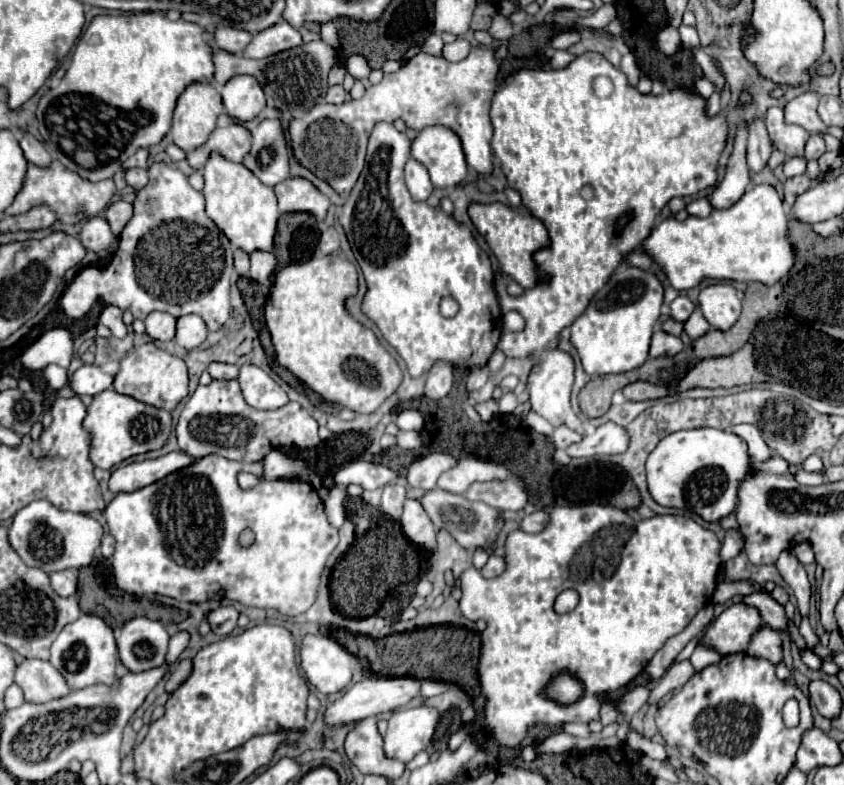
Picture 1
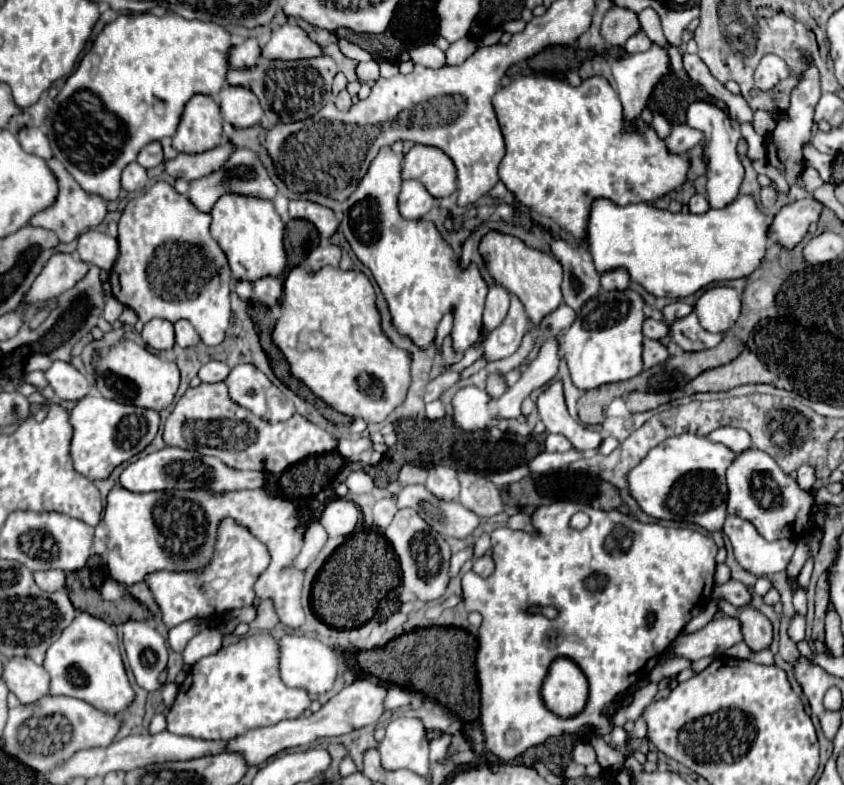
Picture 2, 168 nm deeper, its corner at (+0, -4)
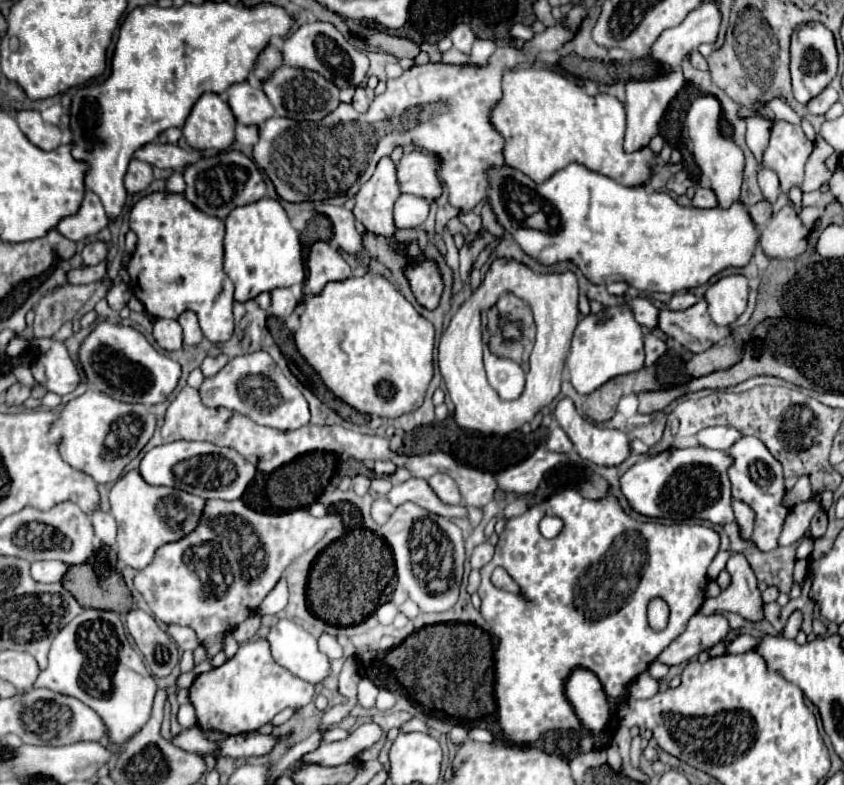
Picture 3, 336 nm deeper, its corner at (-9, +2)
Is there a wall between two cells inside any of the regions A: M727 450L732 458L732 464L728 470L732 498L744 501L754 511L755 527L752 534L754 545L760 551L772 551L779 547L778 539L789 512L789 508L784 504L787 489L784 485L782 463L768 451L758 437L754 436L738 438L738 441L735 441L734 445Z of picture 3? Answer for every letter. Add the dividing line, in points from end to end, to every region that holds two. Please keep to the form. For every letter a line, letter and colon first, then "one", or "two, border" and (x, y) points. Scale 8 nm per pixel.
A: one

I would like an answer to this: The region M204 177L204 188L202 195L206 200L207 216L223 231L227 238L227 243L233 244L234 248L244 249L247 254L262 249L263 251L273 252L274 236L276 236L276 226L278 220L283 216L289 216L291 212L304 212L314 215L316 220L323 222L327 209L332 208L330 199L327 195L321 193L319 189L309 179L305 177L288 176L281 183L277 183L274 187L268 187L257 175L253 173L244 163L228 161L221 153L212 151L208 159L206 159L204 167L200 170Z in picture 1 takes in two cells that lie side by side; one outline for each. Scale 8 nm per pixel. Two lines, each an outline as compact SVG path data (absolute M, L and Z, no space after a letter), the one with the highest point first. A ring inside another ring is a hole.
M212 151L200 170L204 177L202 195L206 200L207 216L223 231L227 243L244 249L247 254L262 249L273 252L276 226L283 214L278 209L277 196L244 163L228 161L221 153Z
M288 176L272 189L283 216L289 216L291 212L304 212L323 222L327 209L332 208L329 197L305 177Z

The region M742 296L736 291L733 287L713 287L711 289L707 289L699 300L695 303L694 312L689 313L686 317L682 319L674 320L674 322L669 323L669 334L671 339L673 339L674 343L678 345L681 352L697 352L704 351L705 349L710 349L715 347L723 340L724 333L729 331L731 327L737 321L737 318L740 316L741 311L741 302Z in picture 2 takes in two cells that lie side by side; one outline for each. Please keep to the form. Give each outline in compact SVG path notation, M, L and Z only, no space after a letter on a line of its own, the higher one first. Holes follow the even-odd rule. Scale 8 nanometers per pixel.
M733 287L707 289L695 303L699 324L709 333L726 333L740 316L742 296Z
M695 312L669 323L668 335L681 352L702 352L718 345L724 337L722 333L709 333L703 329Z

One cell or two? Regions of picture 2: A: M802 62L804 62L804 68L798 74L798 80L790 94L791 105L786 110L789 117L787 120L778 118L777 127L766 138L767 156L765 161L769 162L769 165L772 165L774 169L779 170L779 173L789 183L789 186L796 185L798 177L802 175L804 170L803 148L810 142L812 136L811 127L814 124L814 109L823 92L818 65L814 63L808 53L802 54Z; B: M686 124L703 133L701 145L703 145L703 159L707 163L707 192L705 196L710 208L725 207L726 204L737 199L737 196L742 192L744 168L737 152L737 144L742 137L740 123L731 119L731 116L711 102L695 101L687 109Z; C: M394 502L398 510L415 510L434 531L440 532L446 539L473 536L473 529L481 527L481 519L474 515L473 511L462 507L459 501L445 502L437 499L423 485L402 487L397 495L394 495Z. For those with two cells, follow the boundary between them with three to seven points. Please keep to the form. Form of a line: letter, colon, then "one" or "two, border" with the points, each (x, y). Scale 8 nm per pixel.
A: one
B: one
C: one

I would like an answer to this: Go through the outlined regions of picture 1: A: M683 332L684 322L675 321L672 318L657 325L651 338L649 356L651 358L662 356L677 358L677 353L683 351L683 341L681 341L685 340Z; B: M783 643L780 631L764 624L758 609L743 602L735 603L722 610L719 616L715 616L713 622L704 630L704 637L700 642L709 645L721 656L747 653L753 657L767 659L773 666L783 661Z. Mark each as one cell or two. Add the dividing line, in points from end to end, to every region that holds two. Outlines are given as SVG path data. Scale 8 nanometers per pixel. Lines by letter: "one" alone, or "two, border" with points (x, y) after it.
A: two, border (659, 325), (667, 332), (682, 337)
B: two, border (764, 624), (750, 639), (746, 652)

